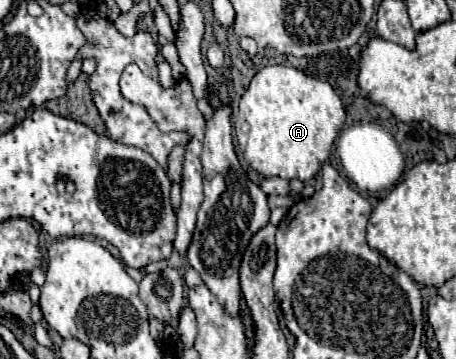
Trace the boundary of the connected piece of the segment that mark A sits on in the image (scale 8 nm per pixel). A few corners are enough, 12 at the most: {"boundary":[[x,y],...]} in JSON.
{"boundary":[[289,66],[255,74],[235,134],[263,178],[305,182],[345,108]]}

